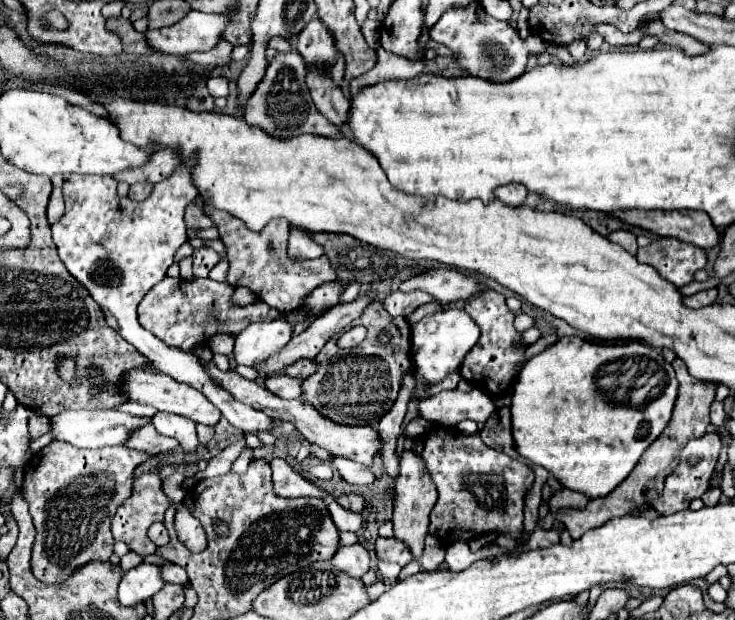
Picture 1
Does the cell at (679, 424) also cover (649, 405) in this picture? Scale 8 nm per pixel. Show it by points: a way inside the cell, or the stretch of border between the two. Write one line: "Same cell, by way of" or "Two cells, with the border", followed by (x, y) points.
Two cells, with the border (655, 442), (662, 435), (667, 424), (669, 424), (678, 396), (678, 380), (672, 363)

